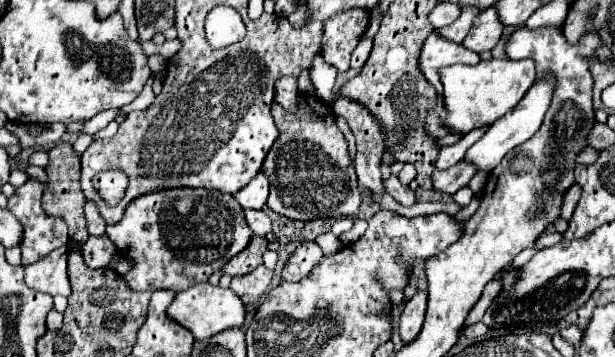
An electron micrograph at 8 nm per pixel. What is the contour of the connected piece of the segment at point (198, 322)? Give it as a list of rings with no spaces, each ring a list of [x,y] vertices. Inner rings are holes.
[[[199,283],[199,285],[191,285],[191,289],[175,295],[173,303],[167,307],[167,317],[177,321],[179,325],[183,325],[185,329],[189,329],[195,339],[203,341],[225,329],[241,329],[243,321],[245,321],[245,307],[239,301],[239,297],[235,297],[235,293],[231,293],[231,289],[221,289],[219,285],[213,287],[209,283]]]

